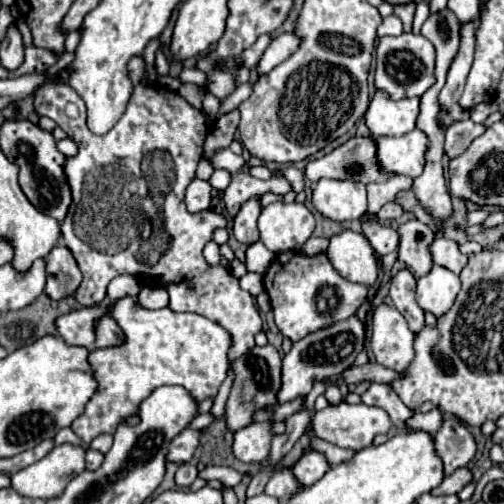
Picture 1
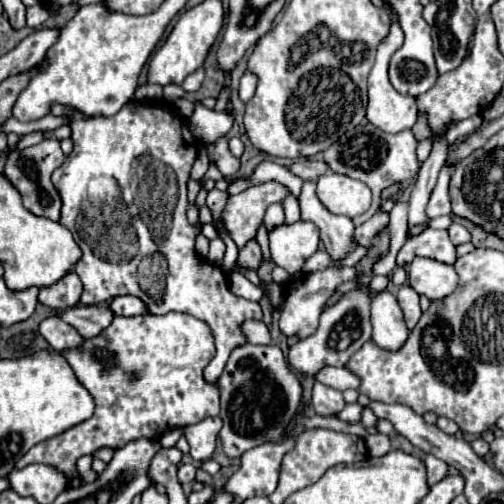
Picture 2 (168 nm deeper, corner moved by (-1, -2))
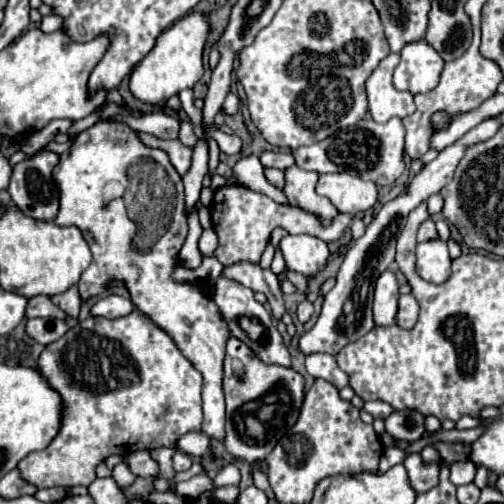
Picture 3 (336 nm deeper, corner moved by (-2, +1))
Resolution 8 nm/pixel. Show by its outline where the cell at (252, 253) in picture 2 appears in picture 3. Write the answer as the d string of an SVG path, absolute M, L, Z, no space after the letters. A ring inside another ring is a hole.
M235 263L235 267L223 267L223 275L235 279L253 291L263 291L273 309L273 317L279 319L283 313L283 299L277 275L271 269L261 269L257 263Z

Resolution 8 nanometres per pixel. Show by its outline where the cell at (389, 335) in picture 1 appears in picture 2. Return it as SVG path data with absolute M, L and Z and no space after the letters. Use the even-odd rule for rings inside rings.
M388 290L378 292L372 300L372 328L372 340L386 350L398 350L410 334L398 300Z

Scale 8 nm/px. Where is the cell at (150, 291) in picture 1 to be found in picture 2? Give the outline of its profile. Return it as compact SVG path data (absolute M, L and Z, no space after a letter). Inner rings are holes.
M118 296L110 302L110 312L114 316L138 316L138 314L146 314L146 306L142 300L134 298L134 296Z

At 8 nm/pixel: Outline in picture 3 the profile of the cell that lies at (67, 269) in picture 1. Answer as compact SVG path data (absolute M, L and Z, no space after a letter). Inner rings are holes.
M77 285L71 287L71 289L67 289L63 295L53 295L51 301L53 301L57 307L61 307L71 319L75 319L75 317L79 315L81 297L79 297L79 289L77 289Z

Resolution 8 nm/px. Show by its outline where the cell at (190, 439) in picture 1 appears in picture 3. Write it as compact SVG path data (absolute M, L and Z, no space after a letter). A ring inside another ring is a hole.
M135 451L135 453L127 455L125 461L135 475L141 475L141 477L159 475L159 463L155 463L155 459L151 459L149 451Z

